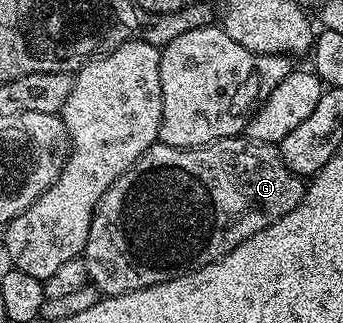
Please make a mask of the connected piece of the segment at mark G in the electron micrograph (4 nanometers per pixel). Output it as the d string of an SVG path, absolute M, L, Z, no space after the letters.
M243 134L226 136L224 140L214 140L211 144L203 144L199 148L174 148L168 144L156 142L151 145L150 150L141 154L141 158L133 162L129 170L125 170L115 179L113 186L109 186L109 190L103 196L103 201L97 206L93 214L93 222L89 226L89 238L81 253L81 258L87 267L87 279L103 296L116 296L117 294L129 294L133 290L141 290L149 286L157 286L161 282L169 282L175 276L183 276L186 272L197 270L209 262L217 262L222 256L229 254L229 250L245 242L245 238L265 230L265 226L289 214L289 210L293 210L293 206L301 202L304 187L305 184L301 177L296 172L290 172L287 169L285 162L279 157L279 149L276 145L262 144Z

